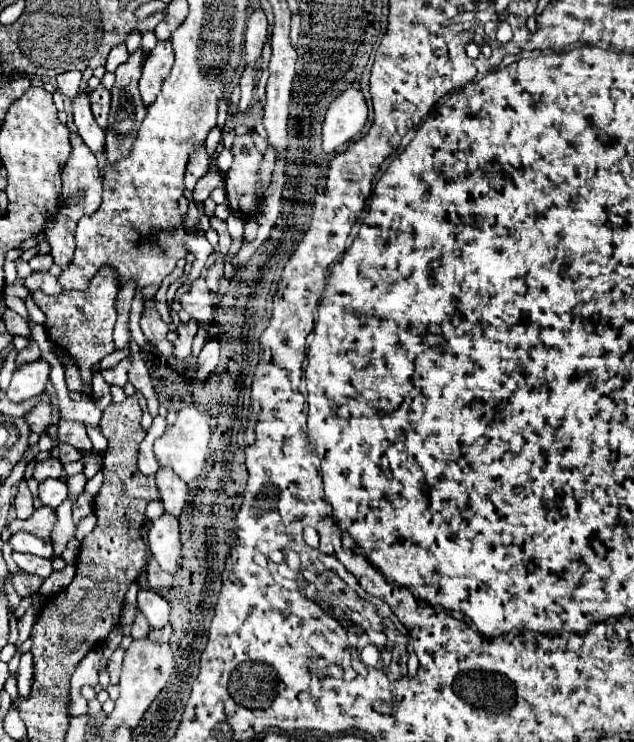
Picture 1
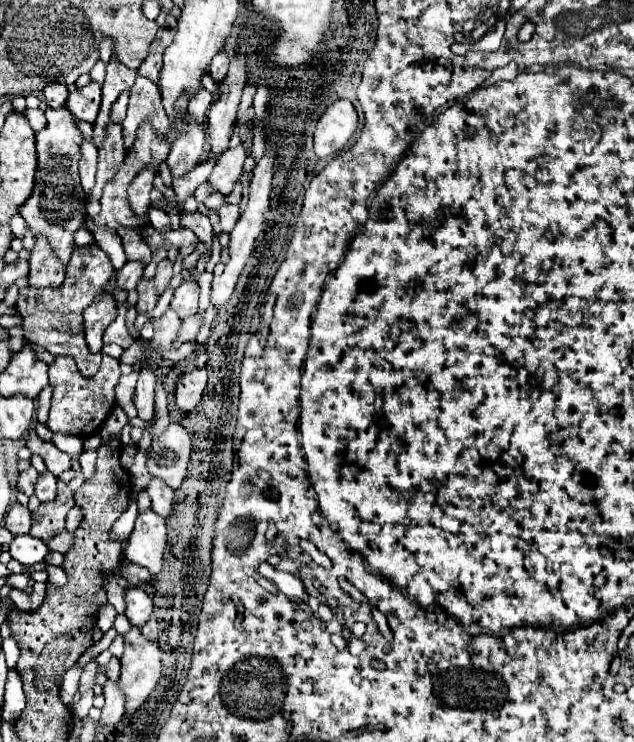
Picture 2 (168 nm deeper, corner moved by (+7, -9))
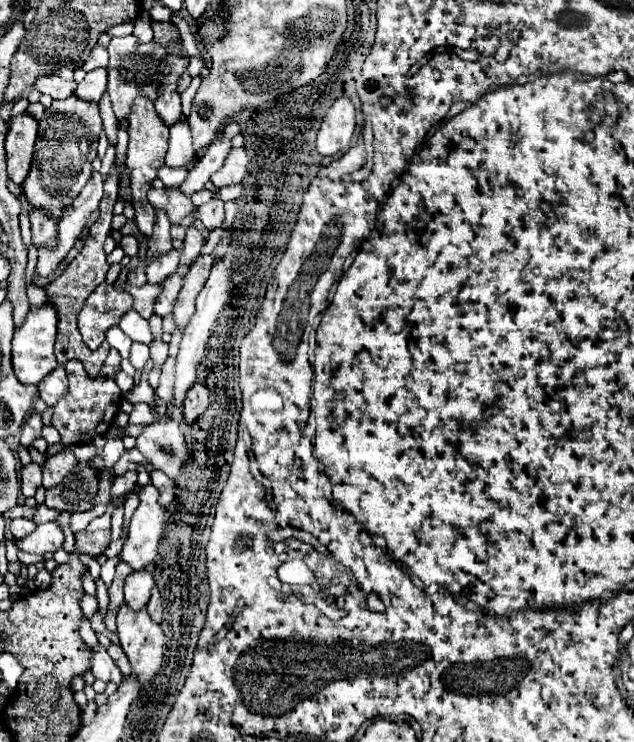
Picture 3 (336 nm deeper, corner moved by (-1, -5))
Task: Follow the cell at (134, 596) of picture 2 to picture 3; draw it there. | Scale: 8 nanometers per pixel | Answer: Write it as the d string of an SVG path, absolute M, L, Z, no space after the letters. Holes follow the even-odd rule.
M135 571L125 581L125 603L131 609L143 609L149 603L151 589L155 587L155 581L149 571Z

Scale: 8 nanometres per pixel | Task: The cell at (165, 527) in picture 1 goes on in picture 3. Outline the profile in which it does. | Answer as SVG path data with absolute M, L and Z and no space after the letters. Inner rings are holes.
M147 485L139 491L141 503L131 517L129 537L121 551L121 561L129 563L135 571L145 569L159 553L159 541L165 529L165 509L157 503L159 491Z

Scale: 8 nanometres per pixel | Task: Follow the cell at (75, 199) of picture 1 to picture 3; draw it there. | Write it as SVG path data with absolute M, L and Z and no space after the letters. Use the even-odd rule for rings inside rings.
M73 95L63 101L53 101L45 117L39 121L31 173L23 185L27 203L33 209L41 209L55 219L61 217L63 209L71 205L91 177L91 161L97 157L97 139L101 129L103 123L95 105L87 105L87 101L79 101Z

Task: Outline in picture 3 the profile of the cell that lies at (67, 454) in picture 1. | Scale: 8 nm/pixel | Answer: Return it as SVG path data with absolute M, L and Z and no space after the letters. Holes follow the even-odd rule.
M33 413L25 425L23 425L23 431L21 431L21 445L23 447L31 447L35 439L41 437L41 429L43 429L43 423L41 423L41 413Z

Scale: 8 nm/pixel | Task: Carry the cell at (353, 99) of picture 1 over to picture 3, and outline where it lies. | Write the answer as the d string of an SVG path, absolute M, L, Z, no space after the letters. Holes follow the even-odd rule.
M337 99L327 115L317 135L317 151L321 155L337 155L349 149L355 131L355 105L351 99Z

